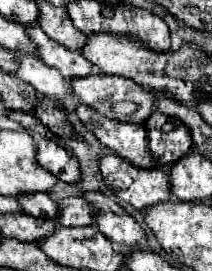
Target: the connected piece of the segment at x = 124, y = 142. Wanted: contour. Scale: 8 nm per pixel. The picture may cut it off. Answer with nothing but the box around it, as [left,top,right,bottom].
[76,104,156,168]

